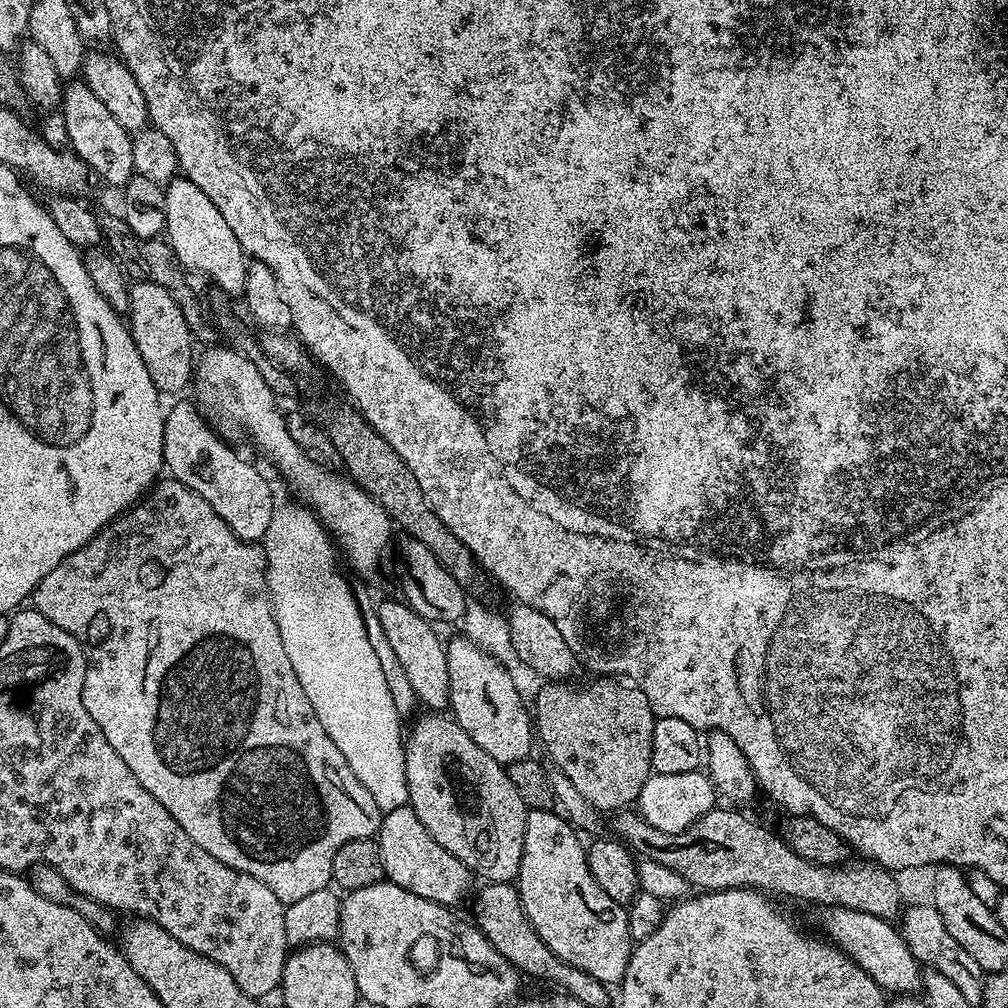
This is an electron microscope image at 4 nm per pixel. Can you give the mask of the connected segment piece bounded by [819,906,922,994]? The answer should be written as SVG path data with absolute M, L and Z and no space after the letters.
M824 906L819 912L819 931L837 948L842 949L853 962L862 966L862 970L866 970L866 974L870 974L870 978L874 978L874 982L878 982L878 986L884 989L885 993L916 994L921 991L922 965L914 958L910 946L906 946L895 923L874 914L866 914L862 910L849 908Z

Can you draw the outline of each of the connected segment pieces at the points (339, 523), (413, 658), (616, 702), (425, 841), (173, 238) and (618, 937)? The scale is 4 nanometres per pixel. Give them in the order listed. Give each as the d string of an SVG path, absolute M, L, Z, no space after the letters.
M221 346L205 347L203 349L204 353L202 353L201 356L199 353L198 359L194 364L194 389L196 388L194 403L196 407L199 408L200 415L203 416L204 419L212 425L212 429L216 432L217 436L223 438L228 442L236 442L236 439L238 439L239 436L249 436L249 438L252 439L258 447L260 447L261 454L264 455L265 458L268 459L269 462L272 463L273 466L276 467L277 470L285 476L286 479L288 479L289 486L292 487L293 490L301 496L302 499L300 500L303 501L303 503L307 505L309 509L311 509L316 519L319 520L320 523L328 529L333 541L335 541L335 543L338 545L343 559L344 556L346 559L348 559L349 566L352 567L353 570L356 571L360 576L374 575L375 572L380 568L380 559L383 558L384 551L386 551L388 548L388 539L391 538L392 532L394 533L394 525L392 523L392 520L388 517L388 511L386 511L369 492L362 491L356 483L354 483L352 480L349 480L347 475L341 474L339 471L333 470L331 468L323 468L321 464L315 464L314 461L311 460L311 458L307 456L307 454L305 454L304 451L302 451L302 449L298 446L298 442L294 442L294 438L290 438L290 430L288 429L288 425L286 423L285 413L283 411L280 413L279 410L276 409L276 405L278 405L278 399L276 395L271 392L270 388L266 386L266 381L264 378L262 378L262 374L259 373L258 366L256 366L255 363L252 362L249 358L242 358L241 355L236 354L233 347L220 347Z
M403 599L380 600L376 613L382 622L382 630L390 646L394 646L394 654L403 667L414 694L425 709L440 714L449 707L450 670L448 669L448 649L445 641L435 632L433 621L422 618Z
M592 678L589 684L580 684L577 688L572 682L548 682L534 697L534 732L539 747L541 744L548 751L554 768L574 784L578 794L604 814L635 805L642 786L646 786L648 777L653 775L652 747L658 717L652 711L646 694L616 678Z
M405 806L383 813L378 843L387 883L397 884L418 898L426 898L445 906L456 906L468 891L473 891L474 873L458 862L450 850L442 850L442 846L430 838L430 830L418 822L418 814L414 814L412 808Z
M187 178L170 181L164 188L166 222L163 235L174 250L178 262L185 272L205 276L216 288L221 288L228 296L239 297L244 291L249 257L238 242L234 230L230 230L226 218L222 218L218 206L206 198L203 190L198 190L194 182Z
M533 807L526 818L526 834L522 846L522 862L520 873L514 881L522 898L522 906L526 910L526 918L538 930L538 938L558 954L570 966L578 970L586 970L590 978L598 978L598 982L609 986L619 985L626 974L626 966L630 962L630 954L634 941L628 925L628 910L625 905L614 902L598 882L594 882L594 874L590 874L588 853L585 845L580 845L581 837L575 828L555 810Z

